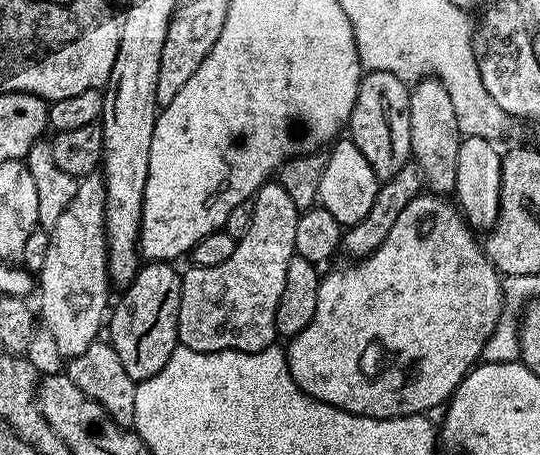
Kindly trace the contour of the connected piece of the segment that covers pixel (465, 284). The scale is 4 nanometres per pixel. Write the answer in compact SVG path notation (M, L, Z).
M432 193L416 195L411 201L411 205L407 205L407 209L403 209L403 213L399 213L399 218L395 220L391 233L387 233L387 241L383 241L383 245L379 245L379 249L375 249L375 253L350 262L350 267L341 267L338 271L331 272L329 276L326 274L322 278L315 305L315 317L311 321L311 325L307 325L307 329L303 329L303 333L294 335L288 340L289 372L295 385L299 385L299 389L303 389L303 393L307 393L312 399L318 399L332 407L349 411L353 415L365 415L369 419L395 419L402 415L429 413L432 407L439 406L438 408L440 408L453 394L454 389L465 380L466 375L478 366L477 363L483 353L483 345L487 345L487 341L501 317L502 276L486 257L482 244L473 240L472 234L474 235L474 232L465 222L464 215L448 198Z

